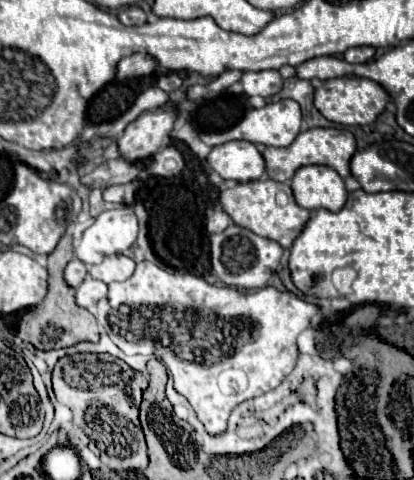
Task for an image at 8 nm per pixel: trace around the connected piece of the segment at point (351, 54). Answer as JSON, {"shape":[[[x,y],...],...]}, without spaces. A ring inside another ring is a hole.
{"shape":[[[358,46],[358,48],[348,48],[344,52],[344,60],[350,64],[360,64],[360,62],[368,62],[374,56],[374,48],[372,46]]]}

